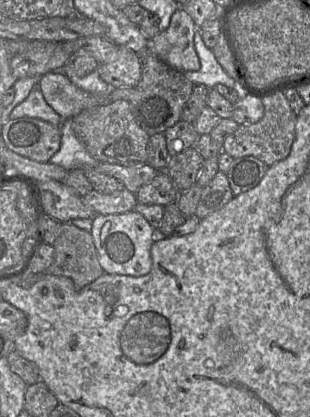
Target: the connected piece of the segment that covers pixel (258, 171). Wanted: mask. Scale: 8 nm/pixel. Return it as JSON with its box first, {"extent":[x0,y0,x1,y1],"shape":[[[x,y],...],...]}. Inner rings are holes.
{"extent":[227,157,268,196],"shape":[[[256,157],[235,158],[227,172],[234,196],[256,187],[267,172],[268,166]]]}

